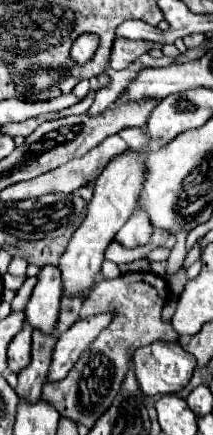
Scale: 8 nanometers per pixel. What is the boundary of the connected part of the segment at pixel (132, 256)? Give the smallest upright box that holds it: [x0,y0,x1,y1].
[105,242,149,264]

